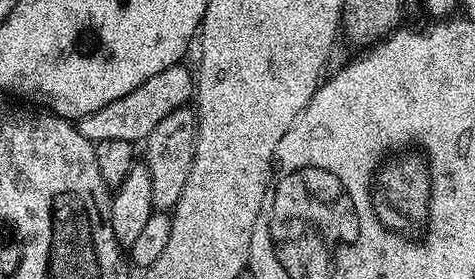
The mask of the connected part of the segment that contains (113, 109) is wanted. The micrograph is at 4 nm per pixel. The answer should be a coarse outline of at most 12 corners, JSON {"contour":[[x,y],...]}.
{"contour":[[180,63],[77,124],[96,143],[146,142],[196,96]]}

